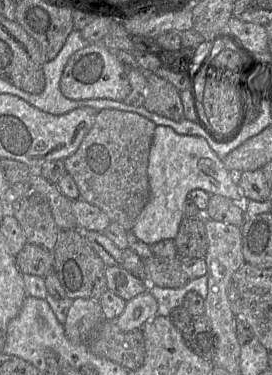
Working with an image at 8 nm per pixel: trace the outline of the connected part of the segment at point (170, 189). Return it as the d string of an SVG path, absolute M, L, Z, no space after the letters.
M156 126L148 160L149 200L131 231L149 245L164 239L174 239L185 217L186 198L192 190L200 188L211 195L219 194L234 202L243 200L238 186L239 173L229 171L203 137L181 135L169 126Z

